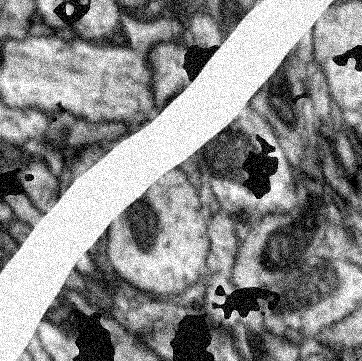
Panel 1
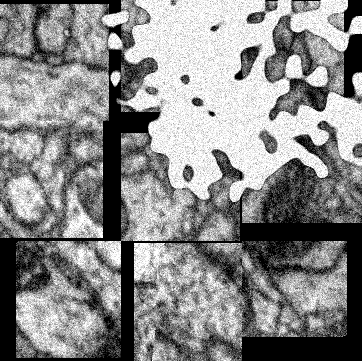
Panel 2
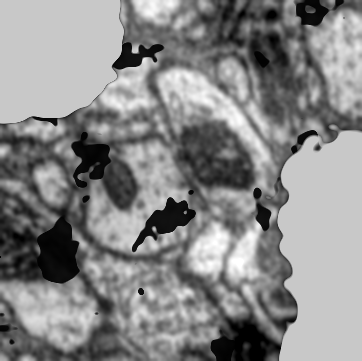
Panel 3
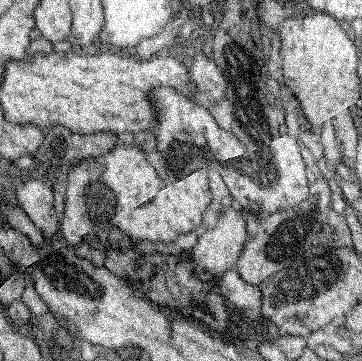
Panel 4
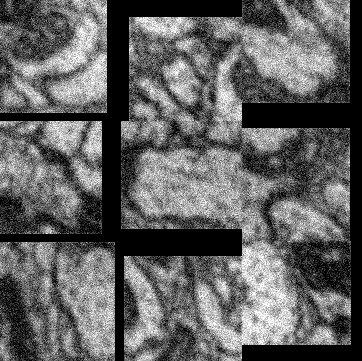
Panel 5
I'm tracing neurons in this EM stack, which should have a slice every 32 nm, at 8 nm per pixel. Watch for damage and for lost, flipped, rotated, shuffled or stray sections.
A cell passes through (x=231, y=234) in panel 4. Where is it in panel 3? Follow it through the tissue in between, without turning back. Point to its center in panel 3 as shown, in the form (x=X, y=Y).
(x=203, y=264)

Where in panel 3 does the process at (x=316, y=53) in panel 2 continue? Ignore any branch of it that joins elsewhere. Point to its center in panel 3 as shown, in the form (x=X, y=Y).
(x=360, y=71)

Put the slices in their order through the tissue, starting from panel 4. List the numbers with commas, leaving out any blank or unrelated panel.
4, 1, 5, 3, 2

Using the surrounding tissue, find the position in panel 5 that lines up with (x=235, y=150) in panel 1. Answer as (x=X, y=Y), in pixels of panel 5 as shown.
(x=331, y=256)

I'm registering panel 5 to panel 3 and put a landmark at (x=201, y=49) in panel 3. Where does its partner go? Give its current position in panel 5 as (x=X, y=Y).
(x=309, y=177)

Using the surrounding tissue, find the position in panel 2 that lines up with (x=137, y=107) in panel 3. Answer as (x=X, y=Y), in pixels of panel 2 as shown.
(x=130, y=141)

